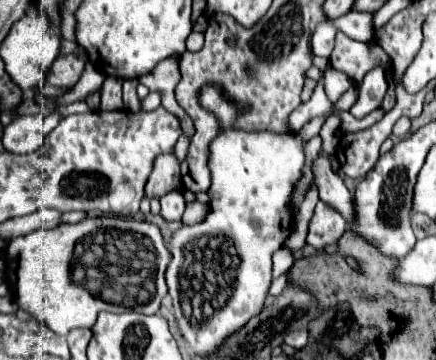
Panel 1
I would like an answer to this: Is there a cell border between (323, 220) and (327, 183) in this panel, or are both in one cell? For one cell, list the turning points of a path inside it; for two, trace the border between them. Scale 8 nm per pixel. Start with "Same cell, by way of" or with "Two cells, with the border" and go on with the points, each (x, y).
Two cells, with the border (319, 200), (326, 203), (328, 207), (338, 211), (348, 225)

